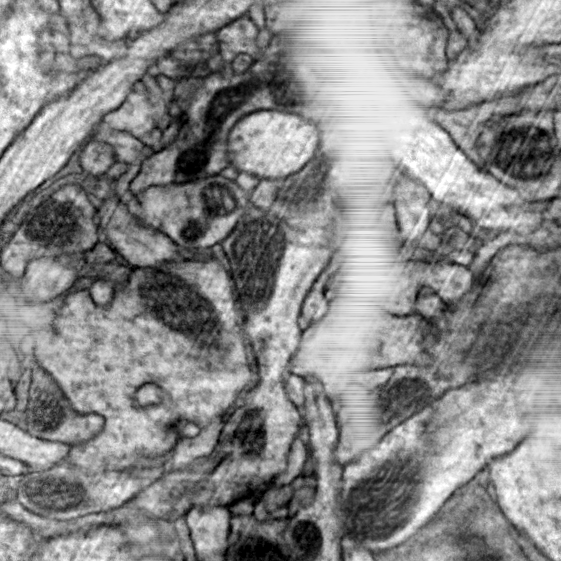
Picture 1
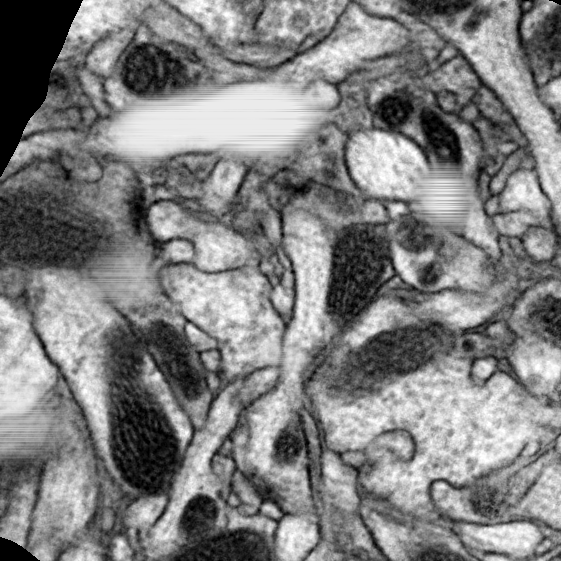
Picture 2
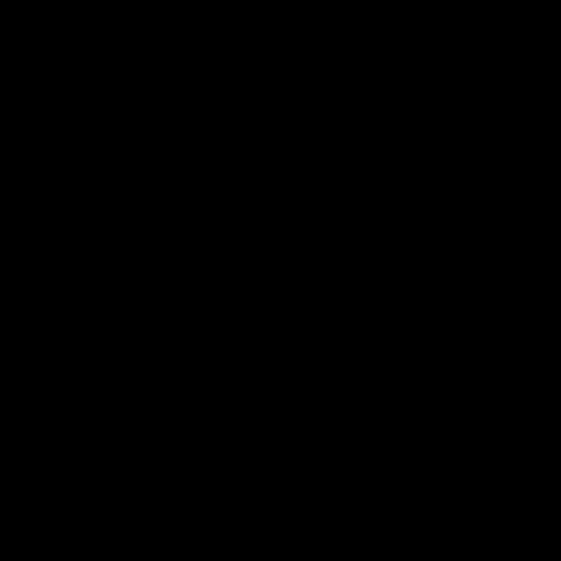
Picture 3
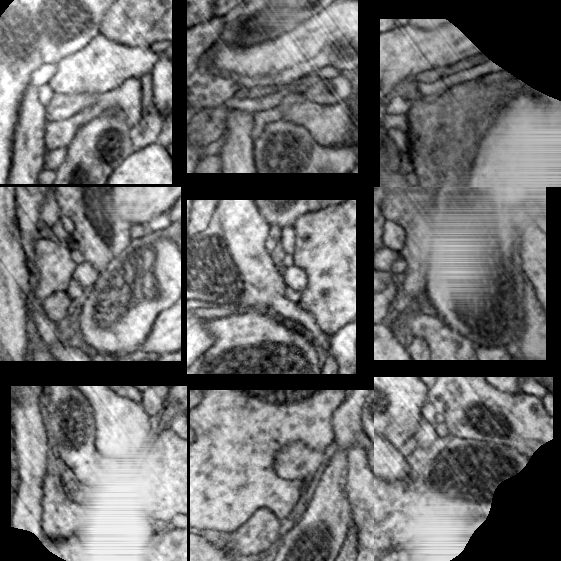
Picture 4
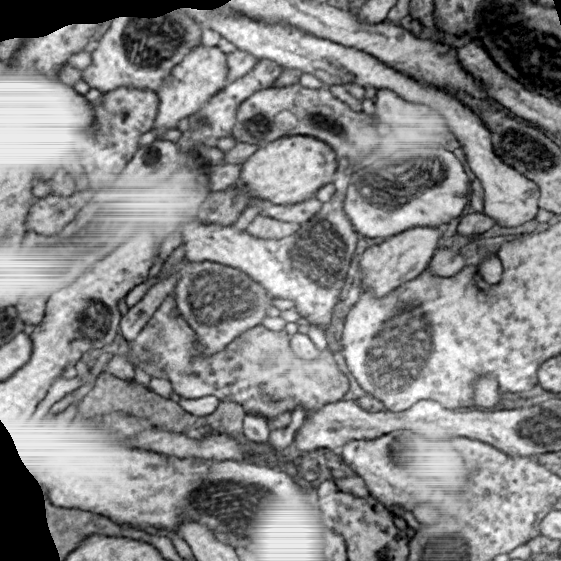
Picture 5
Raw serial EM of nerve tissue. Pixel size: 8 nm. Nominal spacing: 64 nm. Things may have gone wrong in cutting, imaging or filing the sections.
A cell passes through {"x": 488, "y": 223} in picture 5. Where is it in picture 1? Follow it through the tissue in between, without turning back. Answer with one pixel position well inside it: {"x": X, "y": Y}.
{"x": 101, "y": 253}

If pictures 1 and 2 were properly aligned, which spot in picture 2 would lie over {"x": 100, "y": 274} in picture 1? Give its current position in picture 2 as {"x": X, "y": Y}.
{"x": 493, "y": 350}

